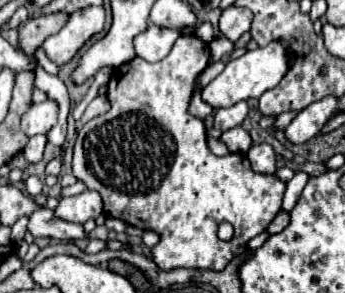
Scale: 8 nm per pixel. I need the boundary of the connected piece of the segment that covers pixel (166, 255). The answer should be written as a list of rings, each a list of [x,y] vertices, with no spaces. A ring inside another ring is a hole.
[[[181,35],[163,61],[149,63],[141,57],[131,59],[115,69],[107,85],[109,101],[105,95],[93,99],[81,119],[85,125],[77,131],[73,175],[83,181],[87,189],[93,189],[103,197],[107,217],[121,219],[139,229],[151,229],[159,235],[159,243],[151,247],[151,255],[161,271],[177,267],[221,271],[235,255],[243,253],[245,243],[265,231],[273,217],[281,211],[285,183],[275,175],[255,173],[243,153],[229,153],[227,157],[213,155],[207,147],[203,121],[187,111],[195,89],[195,77],[207,67],[209,57],[205,41],[197,35]],[[223,221],[229,221],[235,229],[231,241],[221,241],[217,237],[217,227]]]

